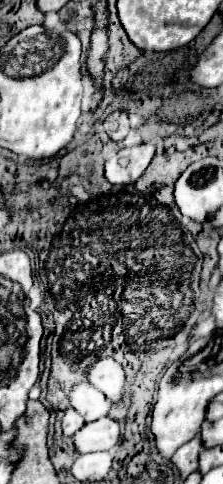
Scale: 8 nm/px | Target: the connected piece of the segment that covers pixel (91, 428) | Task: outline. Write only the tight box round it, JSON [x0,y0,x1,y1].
[72,417,121,459]

